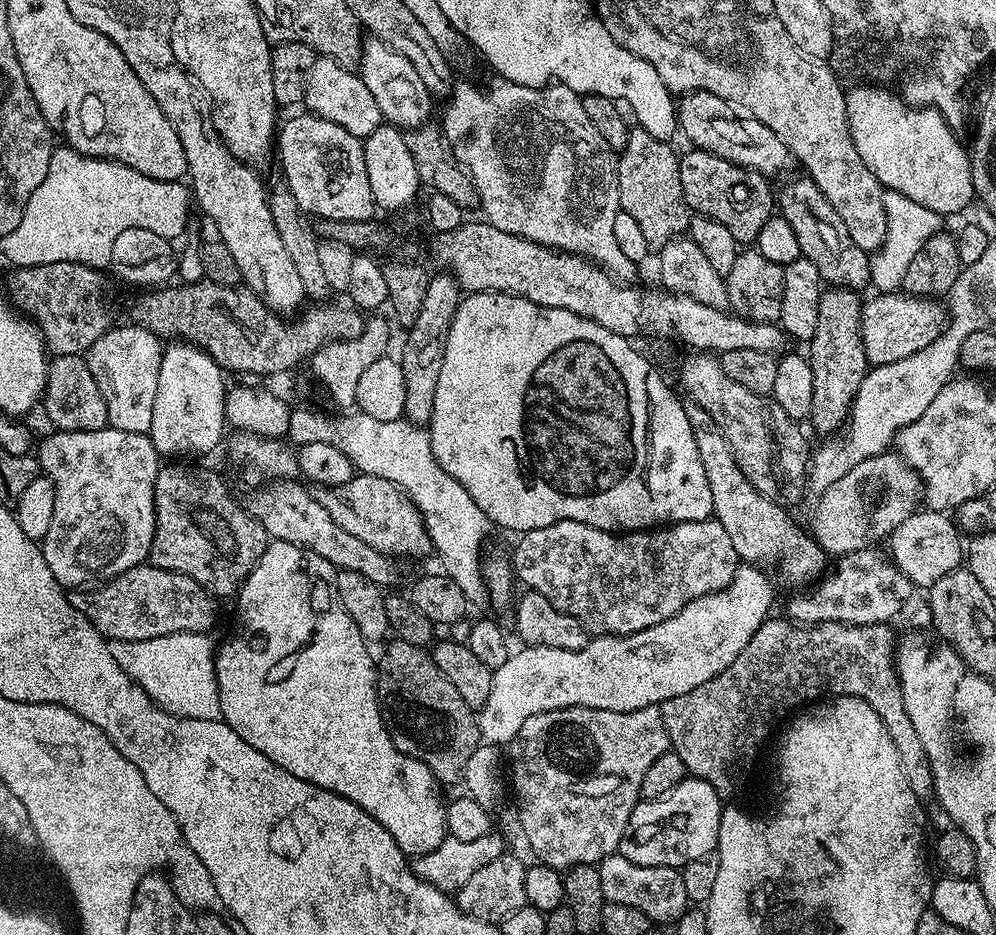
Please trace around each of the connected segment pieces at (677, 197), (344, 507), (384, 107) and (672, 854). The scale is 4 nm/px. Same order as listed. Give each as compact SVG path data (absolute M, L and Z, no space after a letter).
M633 127L626 138L626 146L618 153L618 194L620 195L620 211L630 214L642 234L646 237L649 249L665 248L675 237L687 233L690 219L690 209L682 194L682 178L680 177L680 156L672 149L673 145L667 140L653 138L646 134L642 127Z
M353 475L350 482L337 488L320 488L315 493L316 500L330 510L330 518L354 534L354 538L374 546L382 554L393 558L400 556L424 556L432 552L432 539L424 528L424 519L414 502L394 482L377 476Z
M368 38L360 55L358 74L362 82L366 82L370 94L374 94L374 102L378 102L380 115L387 123L395 124L401 130L429 123L431 116L428 115L432 112L434 97L428 91L426 82L422 82L418 70L414 70L414 62L410 62L410 58L402 58L402 54L386 46L386 42Z
M685 778L661 800L641 800L634 806L619 855L630 858L630 862L638 866L683 869L684 865L694 862L694 858L715 853L721 811L722 797L710 782Z

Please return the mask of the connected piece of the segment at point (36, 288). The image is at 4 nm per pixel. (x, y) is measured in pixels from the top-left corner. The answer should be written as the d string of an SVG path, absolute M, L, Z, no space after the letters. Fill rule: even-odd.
M46 262L29 268L16 268L8 280L11 303L39 328L45 349L52 356L84 356L102 334L113 327L108 305L105 273L78 262Z

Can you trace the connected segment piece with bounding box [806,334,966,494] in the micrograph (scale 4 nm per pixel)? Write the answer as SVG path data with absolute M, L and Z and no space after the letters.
M958 334L958 340L956 340L954 348L950 348L952 344L930 342L930 346L926 346L924 350L918 350L918 354L910 354L910 358L902 358L898 362L869 367L862 386L858 386L858 394L852 403L852 415L849 416L848 423L844 425L839 434L825 439L823 441L824 445L817 452L815 449L811 453L806 477L807 487L809 489L813 488L813 493L816 494L825 492L830 486L834 486L834 482L838 482L838 478L842 478L842 474L850 474L850 470L854 470L854 466L858 466L858 462L866 462L866 458L877 456L880 452L889 451L896 435L904 429L906 418L920 416L922 410L926 410L926 406L930 406L930 402L934 402L937 387L948 383L949 374L952 373L947 374L947 372L957 371L962 342L965 338L966 334Z

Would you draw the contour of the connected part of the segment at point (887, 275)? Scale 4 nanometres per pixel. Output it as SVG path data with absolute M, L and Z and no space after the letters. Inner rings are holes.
M885 191L882 206L886 210L886 238L870 259L871 287L876 288L877 293L897 291L904 283L906 266L910 266L914 254L942 228L942 218L937 212L918 206L918 202L906 198L906 194Z

